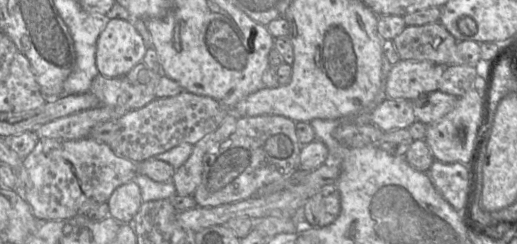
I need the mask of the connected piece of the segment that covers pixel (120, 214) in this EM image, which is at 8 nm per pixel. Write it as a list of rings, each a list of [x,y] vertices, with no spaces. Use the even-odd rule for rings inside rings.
[[[133,180],[117,187],[107,202],[109,215],[120,224],[130,223],[143,203],[140,188]]]

